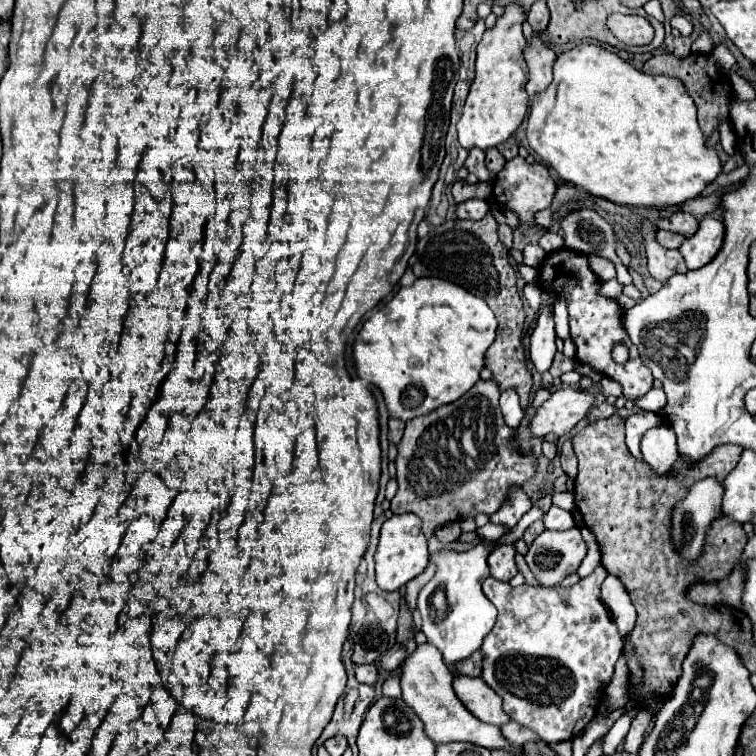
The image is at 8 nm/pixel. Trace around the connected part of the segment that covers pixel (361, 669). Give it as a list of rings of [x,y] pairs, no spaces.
[[[365,664],[365,666],[357,666],[355,668],[357,680],[363,684],[374,685],[379,680],[379,668],[375,664]]]

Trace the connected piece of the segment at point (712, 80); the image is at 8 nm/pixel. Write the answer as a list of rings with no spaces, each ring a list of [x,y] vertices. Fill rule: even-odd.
[[[655,54],[651,56],[643,70],[647,74],[665,74],[665,76],[675,76],[683,80],[689,96],[695,100],[697,106],[697,122],[701,132],[709,138],[715,130],[719,130],[721,122],[729,120],[729,110],[733,104],[733,86],[729,82],[729,76],[717,66],[711,54],[689,54],[685,58],[679,58],[675,54]]]

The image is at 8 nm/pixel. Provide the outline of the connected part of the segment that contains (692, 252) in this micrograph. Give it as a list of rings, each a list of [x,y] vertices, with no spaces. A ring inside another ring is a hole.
[[[711,216],[701,218],[697,232],[679,246],[679,252],[685,258],[687,268],[695,270],[707,264],[719,252],[723,234],[725,234],[725,228],[721,220],[715,220]]]

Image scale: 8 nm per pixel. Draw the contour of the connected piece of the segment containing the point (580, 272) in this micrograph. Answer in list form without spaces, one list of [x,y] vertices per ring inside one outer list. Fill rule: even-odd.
[[[569,248],[555,250],[547,254],[547,258],[539,266],[539,286],[551,294],[551,282],[555,282],[555,294],[565,298],[567,302],[567,312],[569,312],[569,328],[571,328],[571,338],[577,346],[577,362],[591,366],[595,372],[617,380],[623,386],[623,394],[629,400],[635,400],[643,396],[647,390],[653,386],[653,376],[649,368],[639,360],[637,348],[627,336],[627,330],[623,326],[623,312],[619,304],[613,298],[605,298],[599,288],[601,288],[601,278],[589,268],[589,258],[587,254],[573,252]],[[557,280],[557,282],[555,282]],[[615,342],[625,342],[629,346],[629,362],[619,366],[611,358],[611,346]]]

